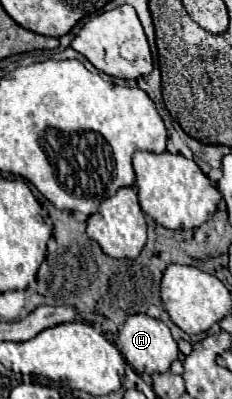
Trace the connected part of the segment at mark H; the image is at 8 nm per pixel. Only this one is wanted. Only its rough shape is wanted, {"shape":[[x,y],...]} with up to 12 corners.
{"shape":[[134,314],[118,348],[136,372],[168,372],[178,344],[162,320]]}

